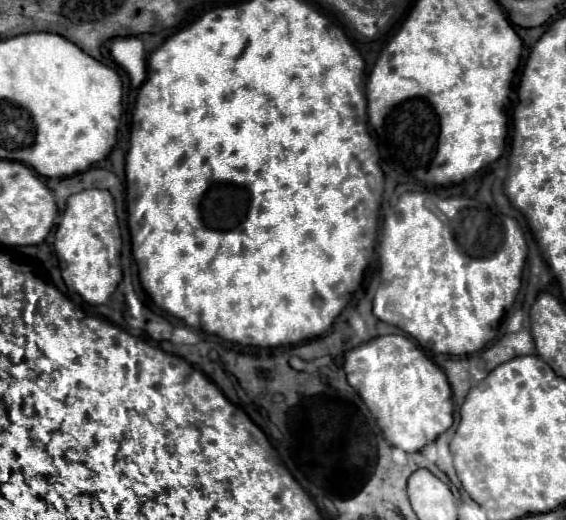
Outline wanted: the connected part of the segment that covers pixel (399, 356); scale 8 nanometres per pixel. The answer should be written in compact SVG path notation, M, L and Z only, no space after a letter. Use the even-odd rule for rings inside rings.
M384 335L346 353L348 383L374 413L386 441L402 451L420 451L454 423L452 389L444 371L428 359L408 337Z

